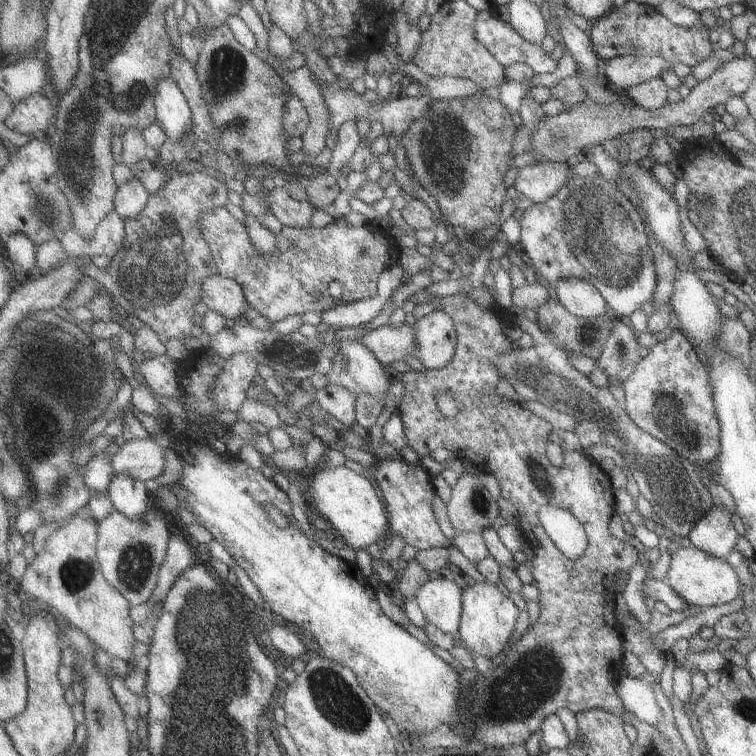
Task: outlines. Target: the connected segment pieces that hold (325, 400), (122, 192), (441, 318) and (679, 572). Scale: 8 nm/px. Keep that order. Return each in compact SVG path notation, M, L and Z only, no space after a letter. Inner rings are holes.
M329 383L318 390L318 396L315 399L324 412L335 416L346 428L359 430L357 422L359 395L354 394L350 388Z
M137 178L120 186L115 199L115 210L126 220L138 217L151 202L153 195Z
M435 309L414 325L418 358L429 370L446 368L454 360L459 343L459 332L452 315Z
M677 546L671 554L670 568L663 581L672 586L674 592L680 594L690 605L705 609L714 605L734 600L740 593L741 584L735 570L725 558L716 558L692 546Z

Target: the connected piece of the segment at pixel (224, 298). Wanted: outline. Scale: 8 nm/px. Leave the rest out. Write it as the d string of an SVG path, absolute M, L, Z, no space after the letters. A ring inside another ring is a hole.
M220 273L208 277L204 282L202 302L233 321L245 320L248 308L252 308L242 286Z

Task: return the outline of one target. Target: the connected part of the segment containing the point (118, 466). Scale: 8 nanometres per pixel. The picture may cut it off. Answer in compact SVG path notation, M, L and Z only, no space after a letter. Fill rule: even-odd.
M151 437L122 441L118 454L113 456L113 472L138 481L155 479L168 467L165 449Z

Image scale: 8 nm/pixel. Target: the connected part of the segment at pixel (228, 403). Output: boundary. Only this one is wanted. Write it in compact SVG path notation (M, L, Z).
M243 353L229 361L213 391L214 401L221 410L240 411L250 398L248 390L254 386L254 378L258 375L258 366L250 354Z

